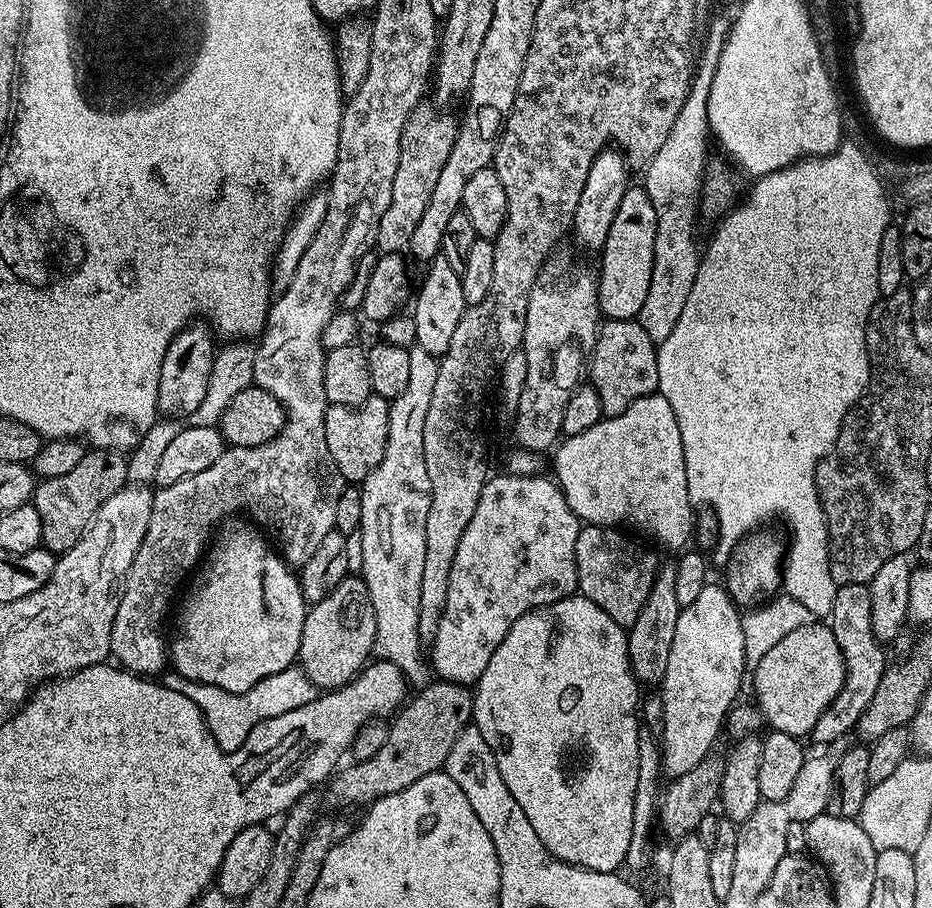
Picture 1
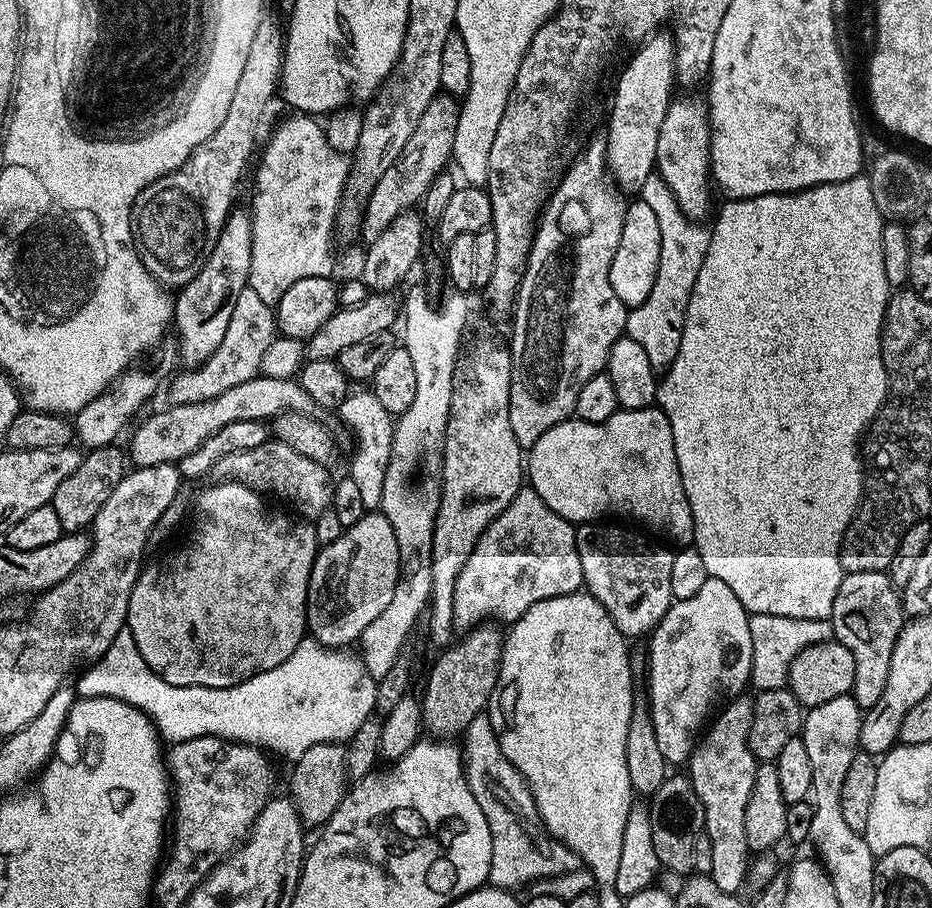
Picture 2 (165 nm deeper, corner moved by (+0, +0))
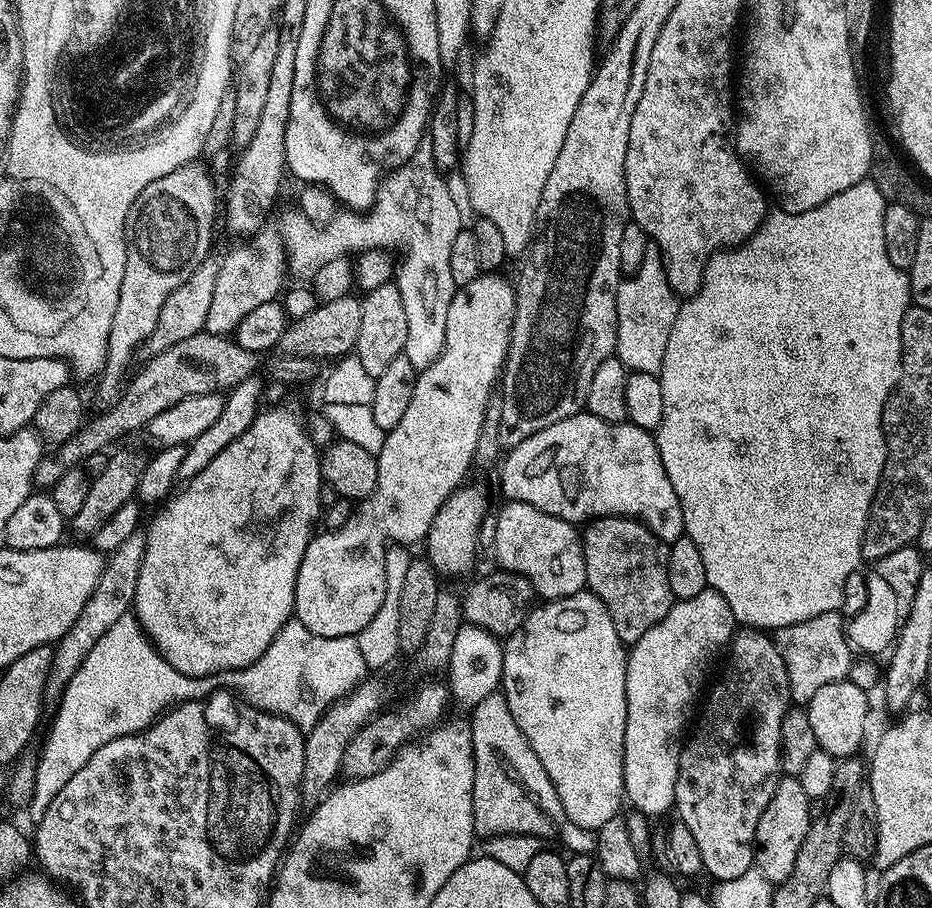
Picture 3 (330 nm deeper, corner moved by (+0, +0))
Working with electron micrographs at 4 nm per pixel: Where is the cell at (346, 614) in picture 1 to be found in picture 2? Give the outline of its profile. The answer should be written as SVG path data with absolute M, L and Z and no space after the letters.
M369 511L354 526L346 528L334 542L323 545L317 551L316 561L308 583L308 626L311 639L328 648L344 648L359 641L362 630L390 606L394 598L394 590L400 577L400 555L398 554L398 538L394 538L394 528L385 518L384 513Z

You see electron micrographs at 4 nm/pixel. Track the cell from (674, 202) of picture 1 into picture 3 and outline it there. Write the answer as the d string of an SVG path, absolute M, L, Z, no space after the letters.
M663 259L644 261L638 275L621 282L616 291L616 350L624 367L635 372L659 376L666 358L666 342L680 313L681 297L670 283Z

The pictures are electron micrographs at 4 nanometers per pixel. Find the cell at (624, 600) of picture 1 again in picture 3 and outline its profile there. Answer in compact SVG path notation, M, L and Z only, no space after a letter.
M601 516L583 529L587 591L593 592L610 610L618 638L631 646L666 614L674 603L668 577L665 545L639 520L626 516Z

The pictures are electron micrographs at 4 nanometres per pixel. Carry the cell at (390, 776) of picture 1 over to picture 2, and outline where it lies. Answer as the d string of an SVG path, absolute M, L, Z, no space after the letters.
M492 622L467 629L461 635L464 637L460 636L449 644L433 662L422 695L422 724L429 737L459 737L468 729L470 722L474 722L474 718L487 709L488 699L492 697L500 673L500 659L504 649L504 636L499 630Z

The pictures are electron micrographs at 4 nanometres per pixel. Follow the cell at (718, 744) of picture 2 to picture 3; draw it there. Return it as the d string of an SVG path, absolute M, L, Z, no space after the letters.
M744 630L735 637L734 644L737 648L736 653L732 656L732 665L728 668L728 677L712 693L710 693L711 691L707 693L707 696L709 695L708 709L705 710L704 717L700 720L700 729L696 732L696 740L689 739L680 755L678 782L676 783L676 803L674 805L675 815L680 815L678 816L679 823L684 824L686 830L690 830L690 834L694 834L694 838L698 841L698 850L702 853L702 862L704 863L704 872L707 875L712 875L712 880L716 882L739 878L754 866L758 818L762 818L762 810L766 810L766 806L770 806L770 798L774 794L782 775L780 770L781 720L790 707L786 664L782 662L782 654L776 648L773 637L760 630Z

